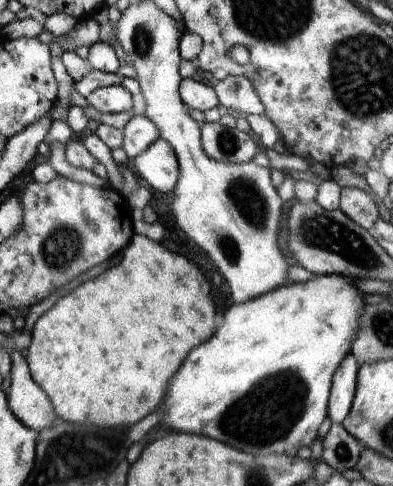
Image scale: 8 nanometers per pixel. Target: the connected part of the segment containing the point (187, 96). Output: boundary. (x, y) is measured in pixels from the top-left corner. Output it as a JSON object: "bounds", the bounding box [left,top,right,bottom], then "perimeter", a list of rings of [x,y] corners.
{"bounds":[178,76,220,112],"perimeter":[[[197,76],[183,79],[180,82],[178,93],[182,103],[188,109],[193,108],[199,112],[211,110],[220,104],[213,87]]]}

